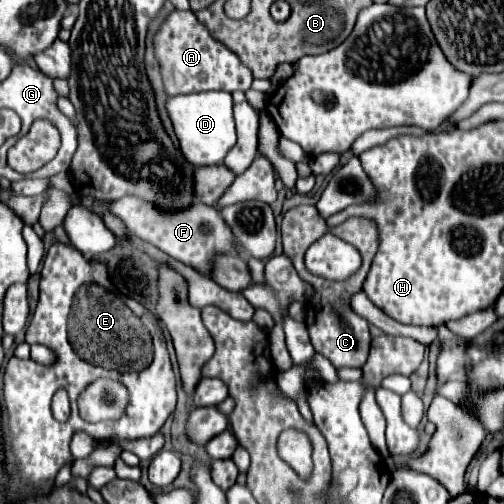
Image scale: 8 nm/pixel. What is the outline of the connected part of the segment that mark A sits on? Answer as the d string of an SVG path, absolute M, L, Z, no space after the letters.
M172 11L154 33L154 55L160 63L160 75L168 97L200 91L248 91L252 73L242 65L238 55L218 43L208 29L198 23L192 11Z

